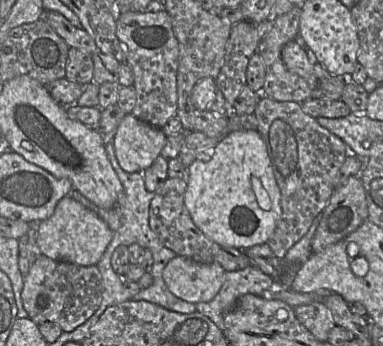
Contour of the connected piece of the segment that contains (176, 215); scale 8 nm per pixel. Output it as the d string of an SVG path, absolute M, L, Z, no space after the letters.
M168 178L153 193L149 209L149 225L160 242L177 255L204 264L218 263L225 271L241 270L252 265L243 250L213 242L194 224L185 205L186 188L187 181L184 178Z

